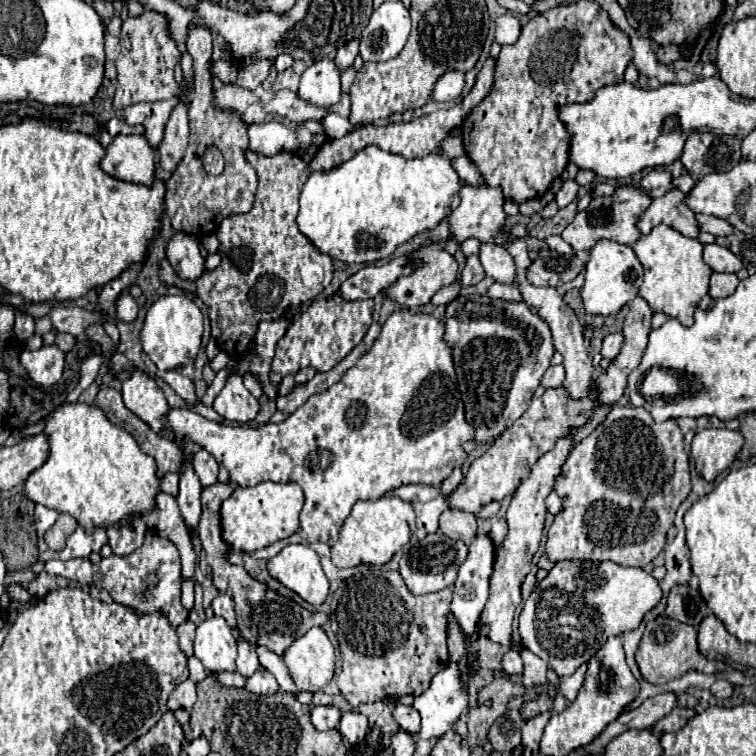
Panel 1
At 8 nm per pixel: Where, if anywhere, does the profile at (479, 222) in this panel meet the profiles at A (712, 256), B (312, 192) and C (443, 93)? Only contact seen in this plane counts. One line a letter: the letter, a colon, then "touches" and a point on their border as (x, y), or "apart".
A: apart
B: touches (458, 203)
C: apart

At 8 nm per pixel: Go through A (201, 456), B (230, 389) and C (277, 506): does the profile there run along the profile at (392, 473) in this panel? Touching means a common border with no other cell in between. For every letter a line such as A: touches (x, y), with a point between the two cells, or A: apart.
A: touches (211, 454)
B: touches (239, 423)
C: touches (281, 483)

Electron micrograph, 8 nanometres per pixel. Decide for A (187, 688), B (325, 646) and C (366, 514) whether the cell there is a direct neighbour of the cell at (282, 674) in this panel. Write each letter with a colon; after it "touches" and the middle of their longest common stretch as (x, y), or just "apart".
A: apart
B: touches (290, 675)
C: apart

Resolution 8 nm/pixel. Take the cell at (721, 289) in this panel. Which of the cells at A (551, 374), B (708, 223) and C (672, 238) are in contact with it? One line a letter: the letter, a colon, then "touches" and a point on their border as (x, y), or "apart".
A: apart
B: apart
C: touches (708, 282)

